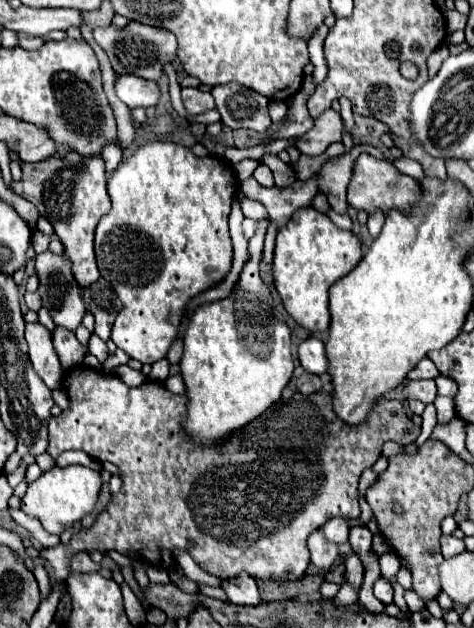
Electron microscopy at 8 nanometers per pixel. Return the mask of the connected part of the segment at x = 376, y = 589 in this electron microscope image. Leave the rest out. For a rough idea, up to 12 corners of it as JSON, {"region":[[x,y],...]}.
{"region":[[379,577],[373,595],[383,603],[393,603],[393,585]]}

